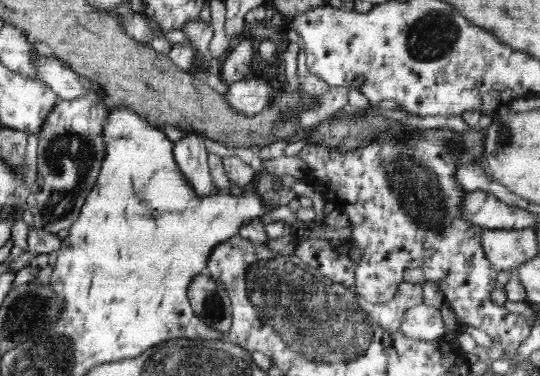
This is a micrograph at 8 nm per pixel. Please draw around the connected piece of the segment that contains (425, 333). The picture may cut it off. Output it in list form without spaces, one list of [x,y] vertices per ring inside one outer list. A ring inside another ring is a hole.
[[[420,304],[404,312],[400,332],[409,338],[420,341],[436,341],[447,329],[440,310]]]

